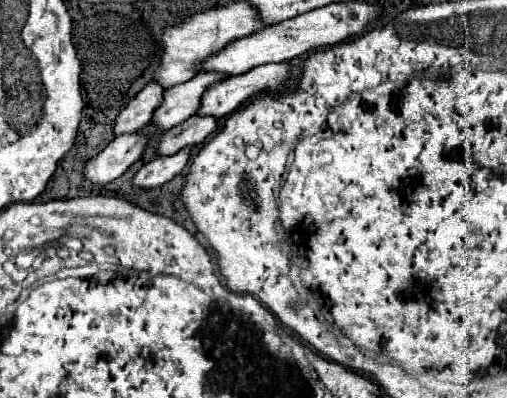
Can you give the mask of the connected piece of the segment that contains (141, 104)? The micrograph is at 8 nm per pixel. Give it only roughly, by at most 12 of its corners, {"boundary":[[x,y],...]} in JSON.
{"boundary":[[150,81],[118,115],[114,133],[146,127],[164,99]]}

